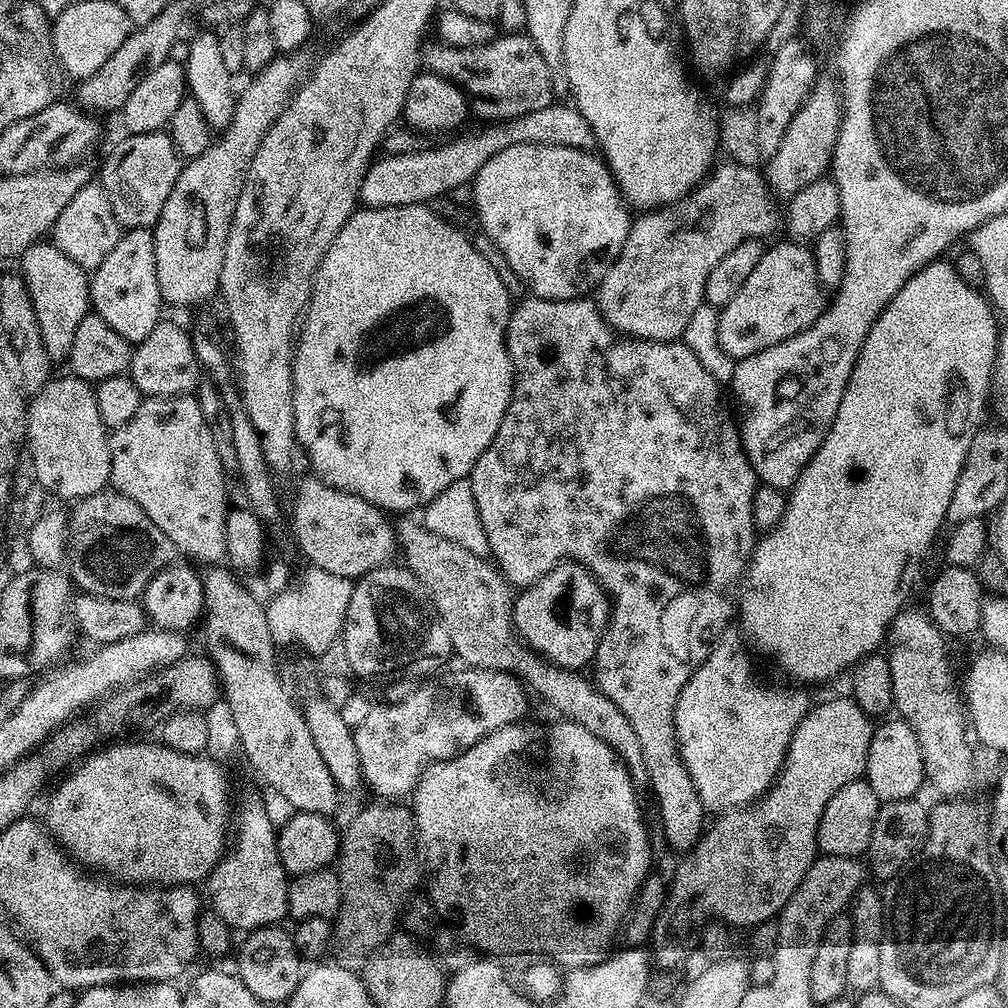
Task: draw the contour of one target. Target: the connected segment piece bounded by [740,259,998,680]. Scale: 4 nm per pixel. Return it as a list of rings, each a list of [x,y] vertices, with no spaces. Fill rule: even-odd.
[[[943,259],[934,260],[915,272],[882,310],[858,354],[834,422],[787,493],[779,524],[765,531],[761,540],[759,537],[755,541],[751,549],[752,557],[749,560],[747,557],[746,567],[742,572],[744,585],[740,588],[740,624],[744,627],[749,642],[757,644],[766,655],[773,656],[777,666],[782,671],[789,672],[796,680],[832,680],[839,672],[847,673],[855,669],[864,657],[873,655],[879,649],[876,647],[880,643],[885,643],[893,618],[905,611],[907,604],[904,603],[912,592],[912,583],[920,572],[920,563],[923,562],[928,547],[935,542],[940,527],[945,527],[950,498],[954,498],[954,486],[958,482],[966,450],[970,450],[972,437],[978,431],[976,408],[972,403],[976,396],[983,394],[984,384],[980,379],[989,375],[994,363],[998,323],[992,317],[993,305],[979,291],[969,287],[965,280],[958,278],[951,263],[944,263]]]

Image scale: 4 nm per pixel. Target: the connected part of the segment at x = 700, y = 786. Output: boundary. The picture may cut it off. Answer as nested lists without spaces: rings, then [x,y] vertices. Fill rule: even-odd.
[[[713,647],[708,659],[693,671],[680,693],[676,695],[674,724],[680,761],[698,790],[698,798],[705,809],[730,810],[747,803],[767,791],[788,752],[788,743],[802,719],[801,709],[787,704],[780,696],[771,696],[748,669],[748,660],[732,648]]]

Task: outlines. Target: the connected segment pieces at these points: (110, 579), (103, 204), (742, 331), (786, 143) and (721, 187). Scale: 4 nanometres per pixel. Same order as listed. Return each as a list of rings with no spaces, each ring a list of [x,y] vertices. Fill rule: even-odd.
[[[105,490],[83,496],[71,508],[68,528],[78,536],[73,540],[71,537],[65,545],[64,560],[71,583],[75,587],[77,584],[81,593],[119,600],[143,597],[148,583],[178,556],[176,544],[170,542],[170,538],[150,522],[148,515],[121,492]]]
[[[89,182],[84,185],[70,202],[66,202],[66,210],[58,214],[50,233],[51,243],[70,262],[85,270],[95,270],[104,261],[106,254],[114,250],[120,240],[122,229],[114,218],[114,210],[110,210],[110,202],[106,198],[103,187],[99,183]]]
[[[800,242],[787,243],[776,244],[764,251],[750,278],[742,282],[738,294],[734,294],[734,298],[730,298],[730,302],[719,309],[716,321],[717,342],[723,352],[737,362],[770,346],[778,346],[778,342],[788,340],[791,336],[797,336],[803,328],[810,327],[820,317],[822,290],[816,282],[816,264],[812,261],[812,249]]]
[[[816,90],[809,95],[794,116],[794,122],[790,122],[790,130],[786,130],[782,146],[778,146],[774,155],[767,157],[768,169],[762,172],[762,176],[766,181],[766,188],[768,184],[769,193],[772,191],[776,196],[787,198],[825,175],[830,164],[830,149],[834,143],[834,117],[839,112],[837,103],[835,106],[828,93]]]
[[[731,162],[722,164],[691,195],[681,200],[678,206],[670,206],[665,210],[650,210],[637,215],[640,217],[631,221],[622,250],[616,256],[616,261],[608,267],[608,273],[600,279],[594,292],[594,303],[604,323],[613,333],[625,332],[628,335],[625,337],[636,342],[679,341],[694,310],[698,310],[705,303],[704,286],[710,270],[718,266],[718,262],[722,262],[722,258],[726,258],[726,254],[730,254],[734,246],[749,238],[764,238],[775,224],[777,227],[777,217],[775,220],[768,209],[757,169]]]

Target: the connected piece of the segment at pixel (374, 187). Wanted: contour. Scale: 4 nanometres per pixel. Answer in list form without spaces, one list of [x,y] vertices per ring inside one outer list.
[[[443,142],[434,148],[402,152],[382,161],[375,159],[369,165],[360,187],[361,201],[371,208],[394,205],[426,204],[438,196],[448,194],[448,151]]]

